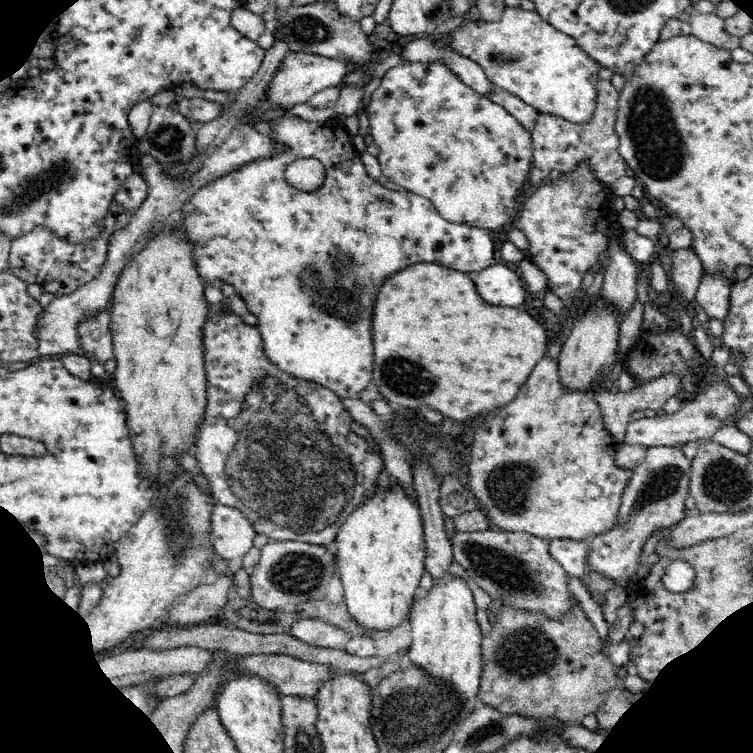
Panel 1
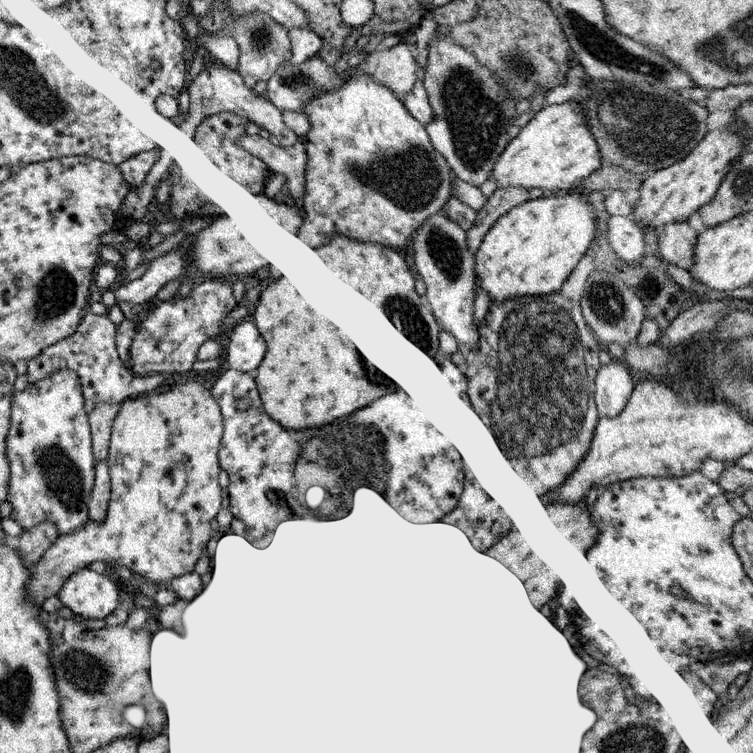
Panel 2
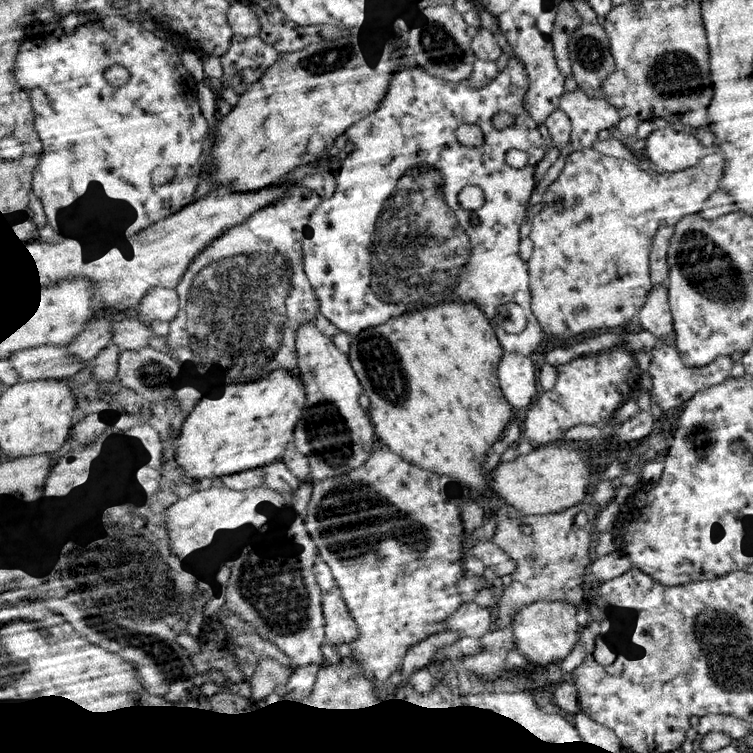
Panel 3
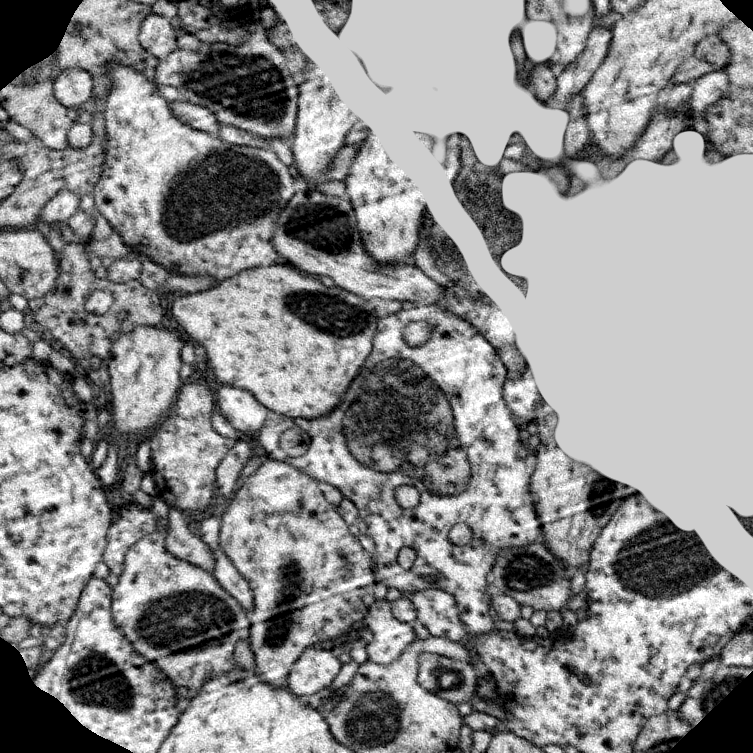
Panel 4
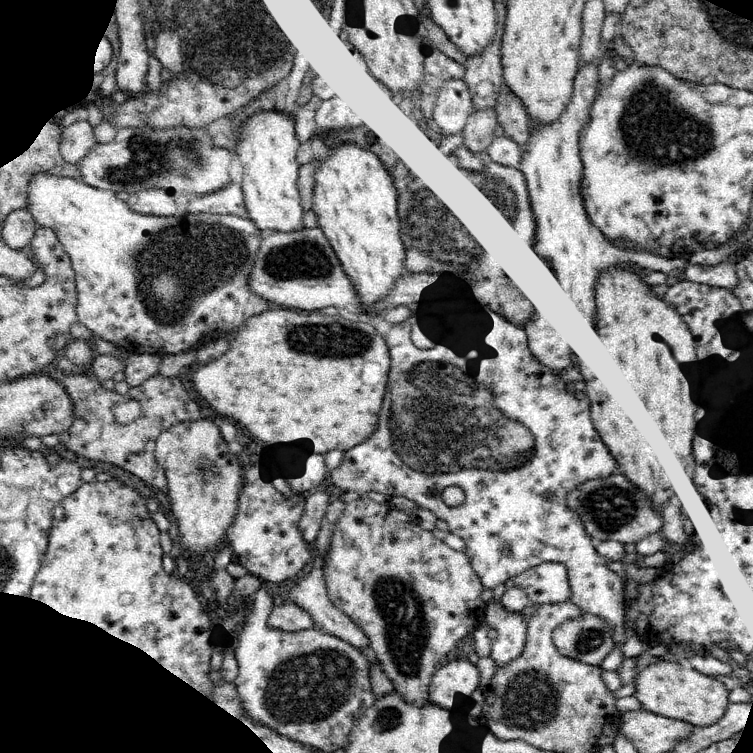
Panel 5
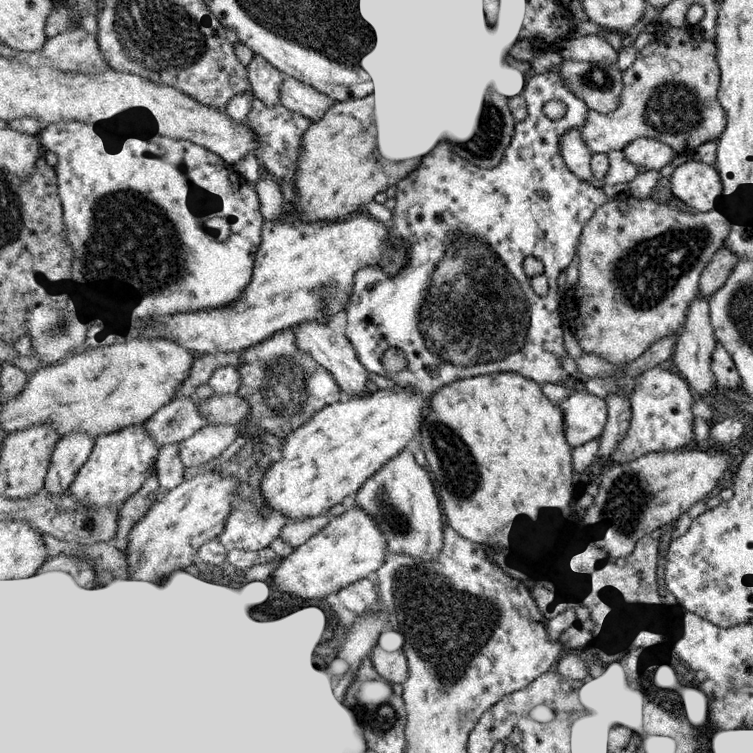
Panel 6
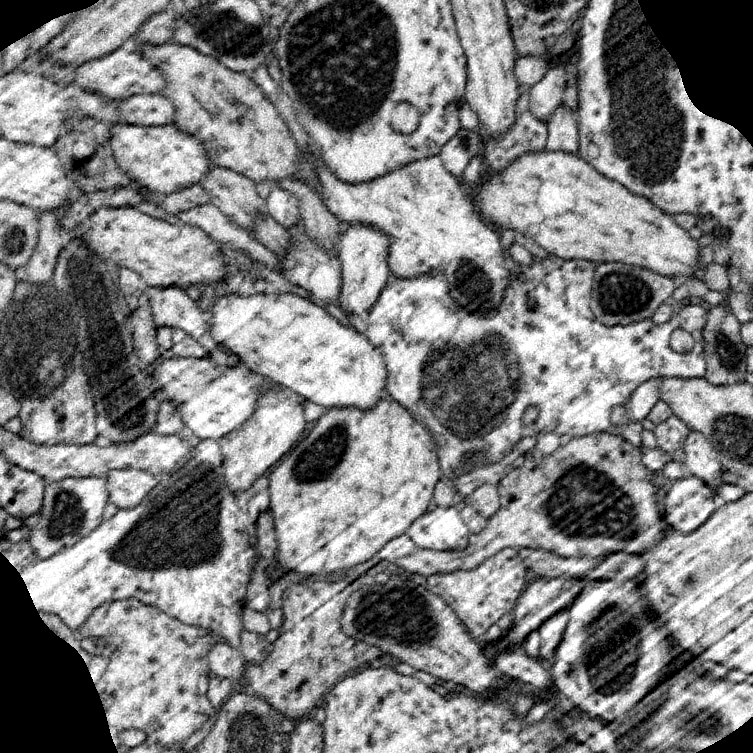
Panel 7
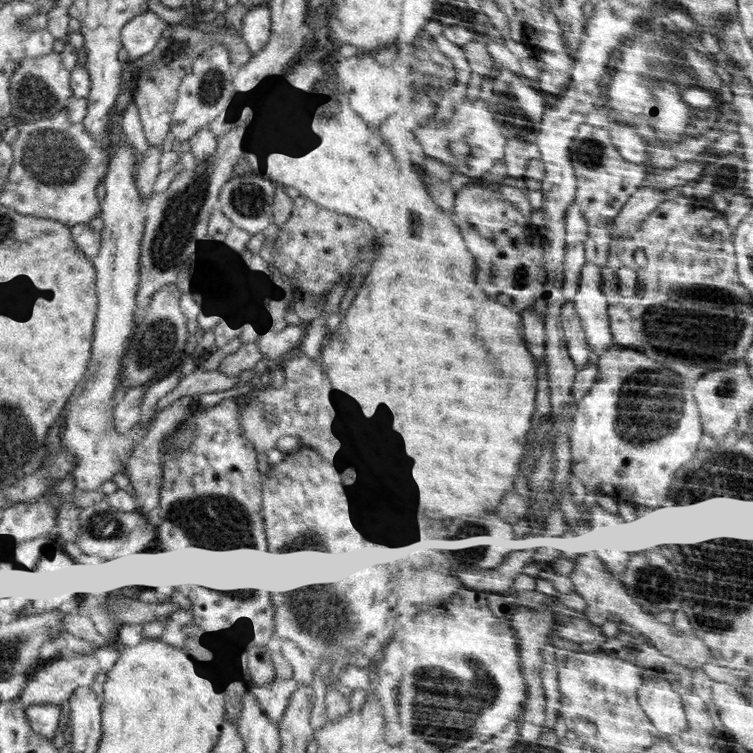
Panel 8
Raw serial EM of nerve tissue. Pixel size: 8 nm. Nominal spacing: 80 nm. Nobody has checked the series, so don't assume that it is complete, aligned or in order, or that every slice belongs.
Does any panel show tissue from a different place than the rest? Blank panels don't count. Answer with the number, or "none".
8

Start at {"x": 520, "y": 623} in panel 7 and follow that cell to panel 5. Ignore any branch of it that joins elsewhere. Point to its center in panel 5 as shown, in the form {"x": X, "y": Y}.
{"x": 309, "y": 592}

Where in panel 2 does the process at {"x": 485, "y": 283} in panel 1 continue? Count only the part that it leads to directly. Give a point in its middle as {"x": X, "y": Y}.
{"x": 244, "y": 351}

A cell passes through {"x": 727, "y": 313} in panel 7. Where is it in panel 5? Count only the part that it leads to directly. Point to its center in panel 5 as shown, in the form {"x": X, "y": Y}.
{"x": 587, "y": 640}

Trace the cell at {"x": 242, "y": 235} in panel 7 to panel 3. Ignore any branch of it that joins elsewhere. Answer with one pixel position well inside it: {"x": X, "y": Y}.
{"x": 153, "y": 374}

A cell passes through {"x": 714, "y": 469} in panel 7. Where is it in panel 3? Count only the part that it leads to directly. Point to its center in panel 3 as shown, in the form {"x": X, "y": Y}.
{"x": 589, "y": 117}

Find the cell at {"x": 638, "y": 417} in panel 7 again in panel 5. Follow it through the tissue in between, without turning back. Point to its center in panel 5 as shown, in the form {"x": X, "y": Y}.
{"x": 547, "y": 584}

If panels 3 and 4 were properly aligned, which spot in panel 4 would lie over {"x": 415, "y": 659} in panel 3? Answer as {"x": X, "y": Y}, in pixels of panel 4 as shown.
{"x": 101, "y": 144}

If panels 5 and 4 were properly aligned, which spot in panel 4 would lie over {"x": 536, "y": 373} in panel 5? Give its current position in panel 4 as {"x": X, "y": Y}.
{"x": 498, "y": 416}

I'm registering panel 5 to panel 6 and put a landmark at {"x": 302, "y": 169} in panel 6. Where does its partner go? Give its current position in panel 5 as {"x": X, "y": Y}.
{"x": 658, "y": 317}

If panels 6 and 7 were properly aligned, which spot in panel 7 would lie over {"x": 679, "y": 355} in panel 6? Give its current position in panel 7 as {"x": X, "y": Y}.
{"x": 538, "y": 578}

